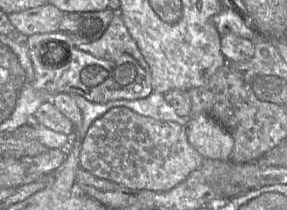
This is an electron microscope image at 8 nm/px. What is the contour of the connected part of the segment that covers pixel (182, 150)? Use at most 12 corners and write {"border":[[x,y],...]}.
{"border":[[115,107],[79,167],[163,192],[204,162],[175,122]]}

